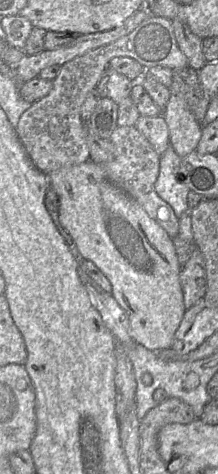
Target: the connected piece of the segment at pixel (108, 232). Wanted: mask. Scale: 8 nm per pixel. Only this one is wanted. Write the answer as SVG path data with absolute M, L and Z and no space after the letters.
M87 161L49 175L50 188L59 198L59 222L72 237L80 258L93 262L110 281L111 294L127 313L133 342L151 351L170 349L186 308L180 284L182 266L173 239L151 219L135 199L110 182L101 166Z

